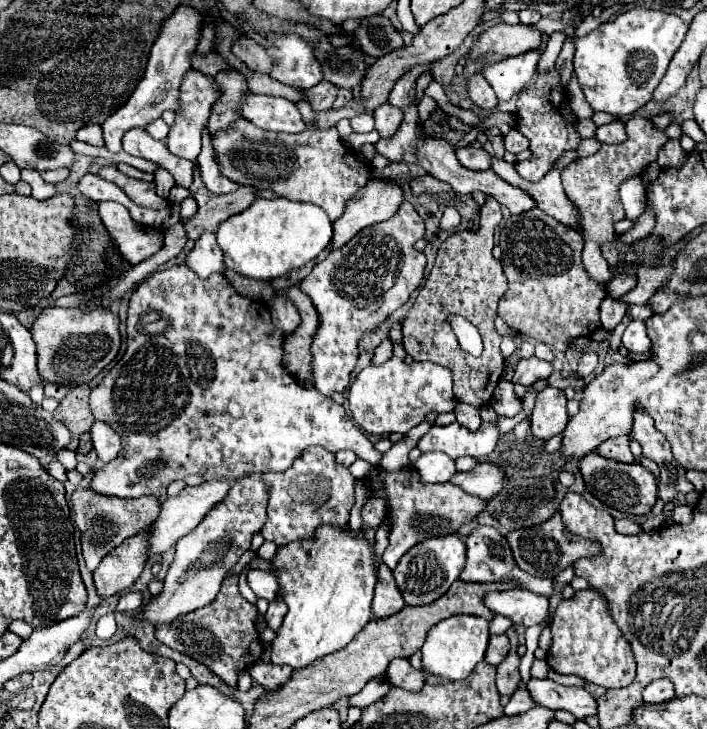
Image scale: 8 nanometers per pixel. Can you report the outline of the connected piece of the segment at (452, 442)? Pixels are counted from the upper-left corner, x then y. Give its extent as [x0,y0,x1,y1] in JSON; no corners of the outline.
[417,423,499,461]

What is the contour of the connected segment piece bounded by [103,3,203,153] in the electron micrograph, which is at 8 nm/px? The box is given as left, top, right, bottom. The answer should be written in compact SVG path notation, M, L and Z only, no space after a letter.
M189 3L177 5L175 11L167 19L163 19L157 39L151 47L151 55L149 55L143 79L135 87L129 101L103 123L105 149L109 149L111 153L119 153L121 151L121 137L125 135L125 131L129 131L133 127L145 127L147 123L151 123L151 119L161 117L163 111L177 113L181 109L179 91L181 91L185 73L191 69L191 59L193 59L193 53L195 53L199 39L201 39L199 37L201 27L203 27L203 15L199 9L195 9Z

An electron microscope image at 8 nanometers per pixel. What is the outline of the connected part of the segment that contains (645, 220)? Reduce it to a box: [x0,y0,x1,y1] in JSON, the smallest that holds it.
[617,211,655,243]

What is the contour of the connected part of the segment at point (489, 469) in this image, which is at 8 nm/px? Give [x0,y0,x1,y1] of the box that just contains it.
[451,463,503,499]

